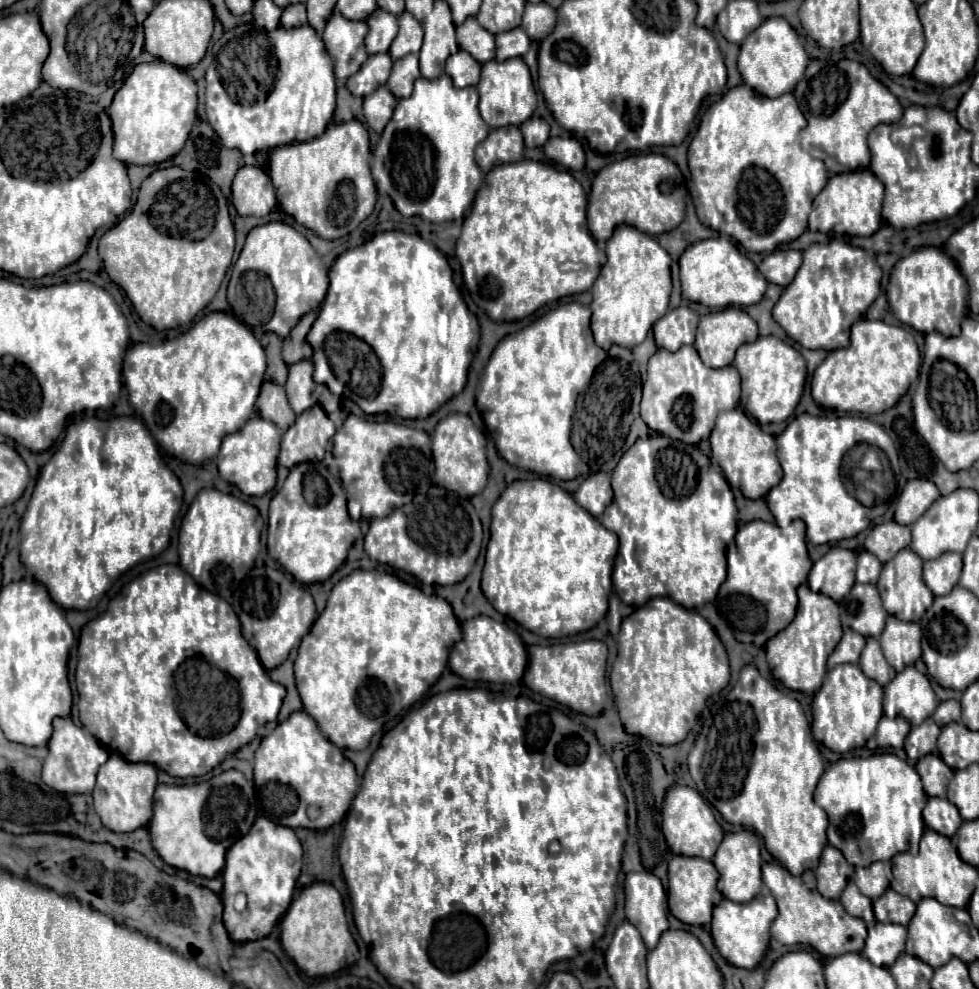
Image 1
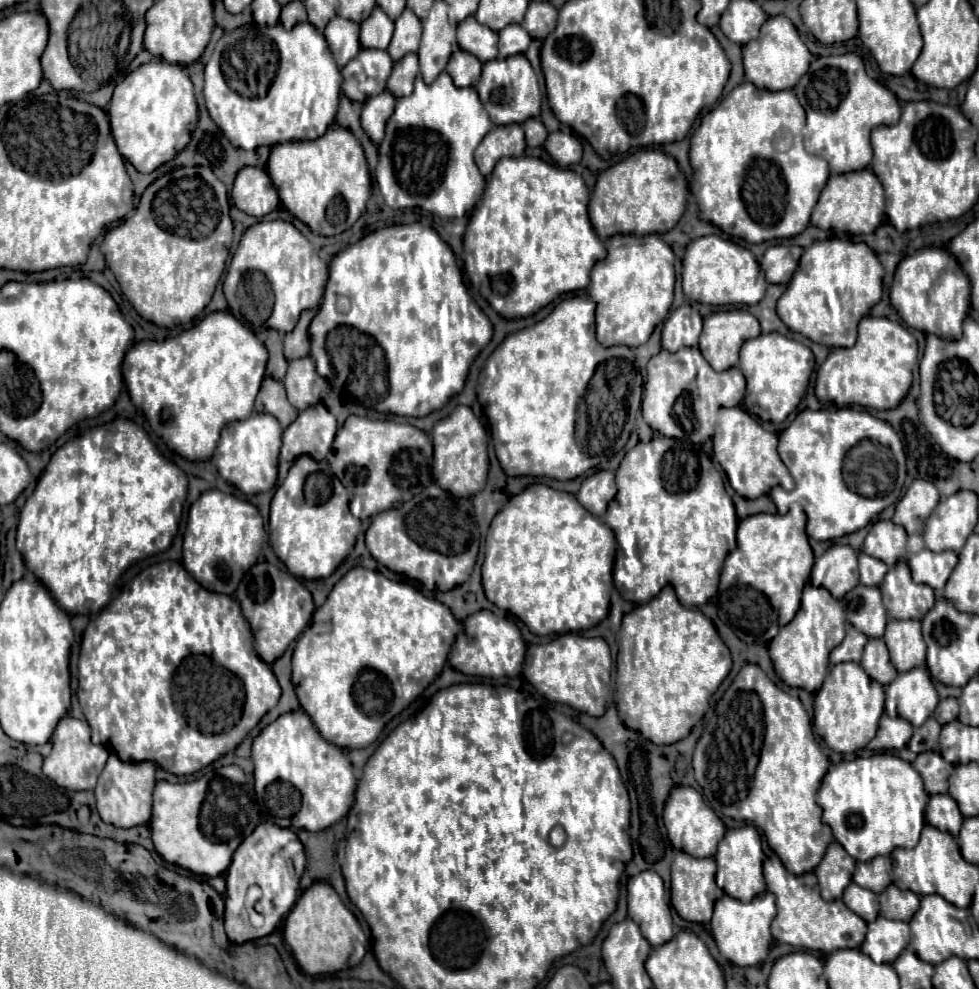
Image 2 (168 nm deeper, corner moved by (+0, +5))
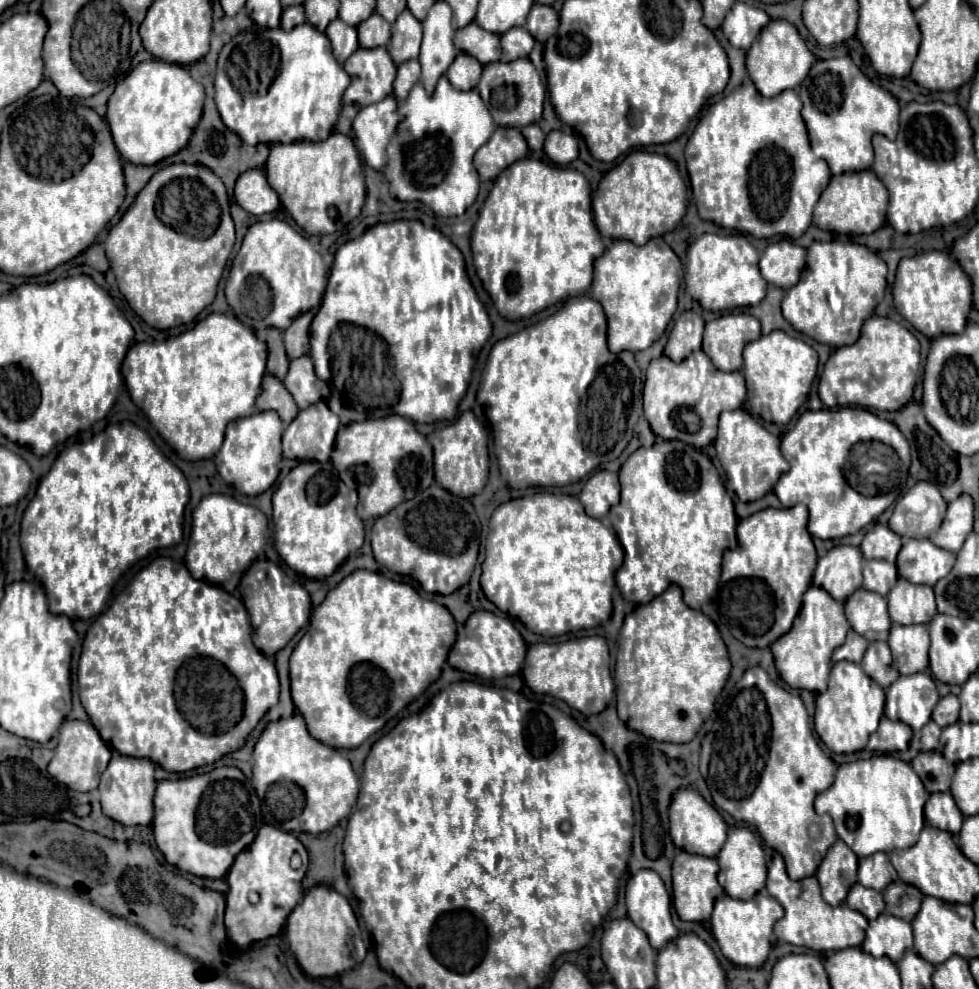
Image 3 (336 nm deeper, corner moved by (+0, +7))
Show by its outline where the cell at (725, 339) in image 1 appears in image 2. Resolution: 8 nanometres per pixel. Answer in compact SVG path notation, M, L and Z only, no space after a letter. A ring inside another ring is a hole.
M717 311L703 319L699 349L713 369L725 371L739 363L743 341L759 337L759 333L759 321L749 311Z

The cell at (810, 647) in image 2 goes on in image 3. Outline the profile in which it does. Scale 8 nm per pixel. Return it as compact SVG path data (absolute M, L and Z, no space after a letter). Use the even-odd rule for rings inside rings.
M811 585L803 597L803 607L791 631L787 631L771 645L781 679L795 689L807 689L813 693L825 691L831 671L831 653L845 641L847 631L849 623L843 615L843 603L835 601L827 591L821 591L821 587Z

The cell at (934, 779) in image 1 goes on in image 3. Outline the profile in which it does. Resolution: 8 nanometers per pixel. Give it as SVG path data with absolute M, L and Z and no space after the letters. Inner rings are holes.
M939 751L919 753L911 761L911 767L917 771L917 775L921 775L921 781L925 783L925 789L929 793L949 791L949 783L951 783L955 765L949 763Z

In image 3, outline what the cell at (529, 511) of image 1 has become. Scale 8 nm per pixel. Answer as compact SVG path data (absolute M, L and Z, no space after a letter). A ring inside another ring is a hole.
M541 491L531 495L531 497L521 497L521 499L513 499L507 501L503 505L499 505L495 509L495 513L489 519L489 535L487 535L487 545L485 545L485 561L481 565L483 573L481 573L481 589L485 593L485 597L495 603L501 611L519 617L523 621L523 625L543 637L557 637L557 635L565 635L571 631L579 631L579 629L591 629L597 627L599 623L607 621L611 617L611 595L615 589L615 569L623 563L623 551L621 551L621 543L615 537L615 529L609 521L609 513L602 519L593 519L589 515L585 515L581 503L577 497L562 493L554 493L550 491Z

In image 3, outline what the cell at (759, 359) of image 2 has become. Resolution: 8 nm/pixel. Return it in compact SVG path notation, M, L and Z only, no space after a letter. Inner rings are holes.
M771 331L757 341L747 343L743 351L743 369L747 381L745 407L767 423L789 423L807 399L811 383L817 375L817 351L801 339L789 337L785 331Z

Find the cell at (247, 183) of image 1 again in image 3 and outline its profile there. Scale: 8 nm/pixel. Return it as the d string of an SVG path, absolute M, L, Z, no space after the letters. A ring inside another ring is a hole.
M249 169L239 175L235 183L235 201L253 215L271 213L279 207L279 197L269 187L263 169Z

